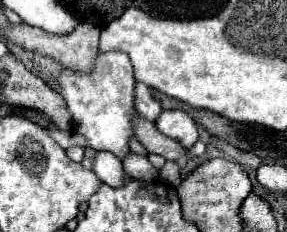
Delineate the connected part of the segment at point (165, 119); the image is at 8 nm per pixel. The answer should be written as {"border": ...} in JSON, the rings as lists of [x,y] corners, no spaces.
{"border":[[[162,111],[156,119],[156,127],[166,137],[176,139],[182,147],[192,147],[198,141],[196,123],[184,111]]]}

